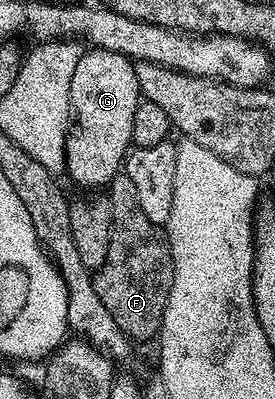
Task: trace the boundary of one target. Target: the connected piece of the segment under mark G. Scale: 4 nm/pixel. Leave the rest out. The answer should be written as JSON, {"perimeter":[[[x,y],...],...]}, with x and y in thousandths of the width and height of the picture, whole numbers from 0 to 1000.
{"perimeter":[[[327,120],[298,130],[287,160],[273,165],[273,188],[258,188],[258,268],[251,281],[251,336],[236,351],[236,434],[295,474],[353,479],[393,466],[415,444],[444,431],[462,386],[473,381],[476,308],[491,308],[491,268],[520,251],[495,160],[473,145],[418,128]]]}

